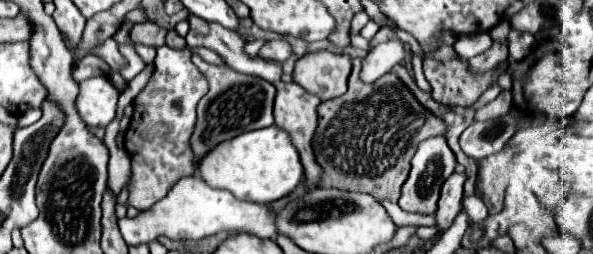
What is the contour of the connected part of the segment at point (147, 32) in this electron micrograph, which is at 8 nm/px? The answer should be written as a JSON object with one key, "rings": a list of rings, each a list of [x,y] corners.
{"rings":[[[141,22],[141,24],[133,24],[129,30],[129,40],[133,44],[147,44],[147,46],[163,46],[165,44],[165,34],[167,30],[157,26],[155,22]]]}

